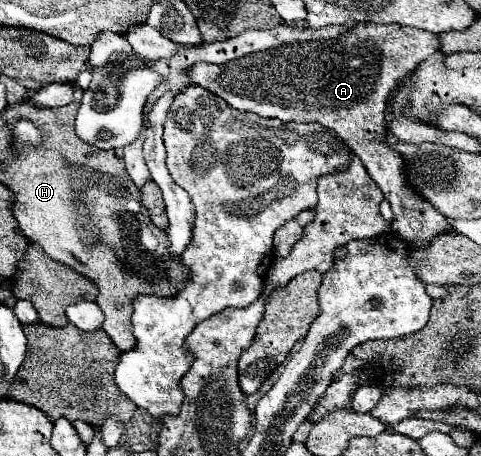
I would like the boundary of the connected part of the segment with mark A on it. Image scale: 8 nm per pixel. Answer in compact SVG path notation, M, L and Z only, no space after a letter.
M363 24L357 26L347 36L341 36L337 40L327 42L303 42L303 44L287 44L279 46L275 50L251 54L245 58L239 58L235 62L229 62L227 66L215 66L199 62L189 70L189 78L197 84L207 88L209 92L221 96L231 108L243 110L243 112L257 112L263 118L279 118L283 122L319 122L325 128L335 130L343 142L363 160L369 176L373 182L381 188L385 200L389 200L391 210L395 214L395 220L391 222L391 232L401 236L401 240L407 240L411 244L429 242L435 236L443 232L451 232L453 226L447 222L443 214L439 214L435 208L431 208L429 202L421 200L407 184L407 178L403 176L403 158L399 152L387 148L387 132L385 132L385 108L387 100L391 96L391 90L403 78L409 74L421 60L435 56L441 52L441 34L425 32L411 26L401 24Z

